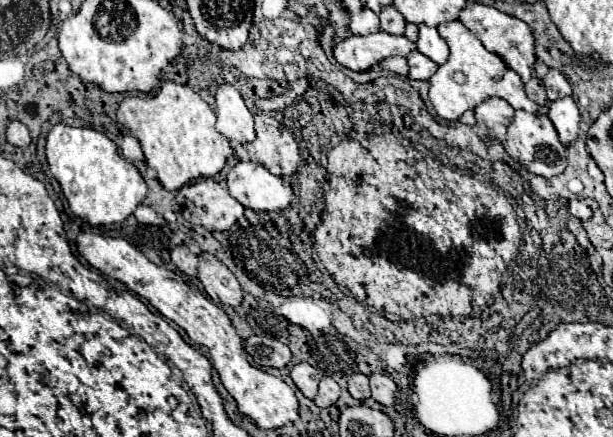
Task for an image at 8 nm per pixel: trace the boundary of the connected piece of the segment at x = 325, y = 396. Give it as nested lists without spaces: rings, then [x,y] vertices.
[[[323,377],[319,381],[319,393],[315,397],[315,405],[321,407],[321,409],[325,409],[325,407],[333,405],[339,399],[339,395],[341,395],[339,385],[331,377]]]

